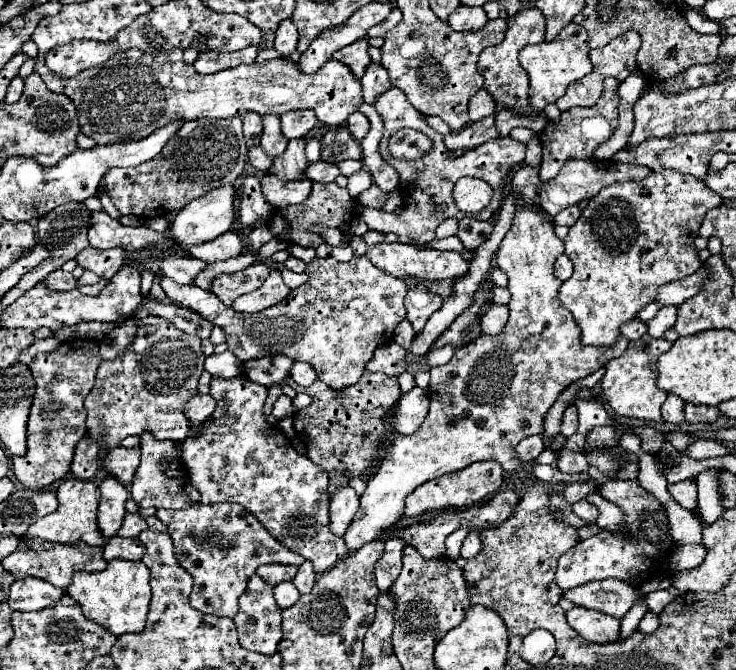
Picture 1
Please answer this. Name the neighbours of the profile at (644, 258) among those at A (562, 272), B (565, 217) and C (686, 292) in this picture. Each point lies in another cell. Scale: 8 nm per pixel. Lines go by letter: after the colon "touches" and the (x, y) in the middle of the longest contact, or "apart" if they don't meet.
A: touches (571, 265)
B: touches (576, 221)
C: touches (677, 280)

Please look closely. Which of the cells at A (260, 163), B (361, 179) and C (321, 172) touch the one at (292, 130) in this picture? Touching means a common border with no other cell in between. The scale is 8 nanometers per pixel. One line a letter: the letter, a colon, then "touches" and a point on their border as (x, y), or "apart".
A: apart
B: apart
C: apart

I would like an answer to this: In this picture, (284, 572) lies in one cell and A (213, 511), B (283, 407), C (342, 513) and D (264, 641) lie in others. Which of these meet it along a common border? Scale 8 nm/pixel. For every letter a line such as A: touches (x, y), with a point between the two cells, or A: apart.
A: touches (276, 563)
B: apart
C: apart
D: touches (264, 580)

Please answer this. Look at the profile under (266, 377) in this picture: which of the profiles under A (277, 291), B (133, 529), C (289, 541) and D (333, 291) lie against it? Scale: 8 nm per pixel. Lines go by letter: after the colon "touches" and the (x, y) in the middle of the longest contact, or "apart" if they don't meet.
A: apart
B: apart
C: touches (256, 382)
D: touches (270, 355)

